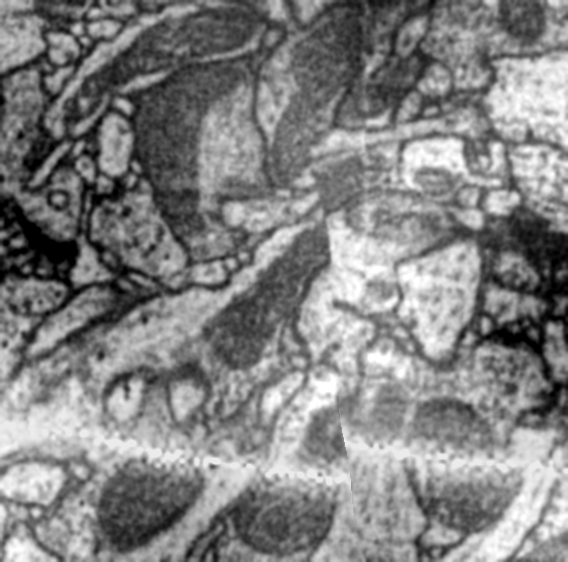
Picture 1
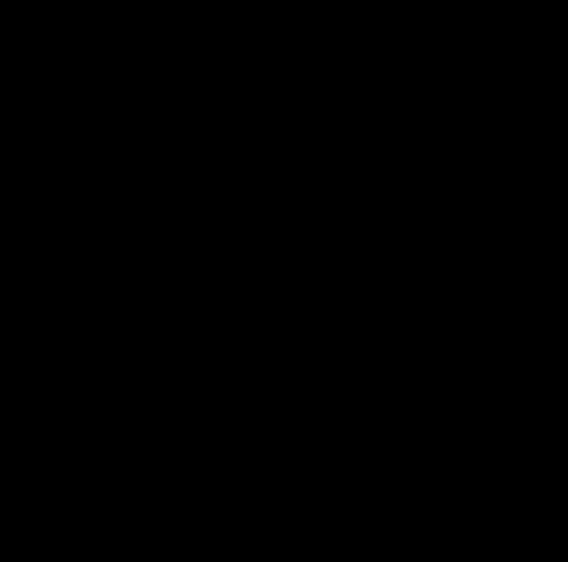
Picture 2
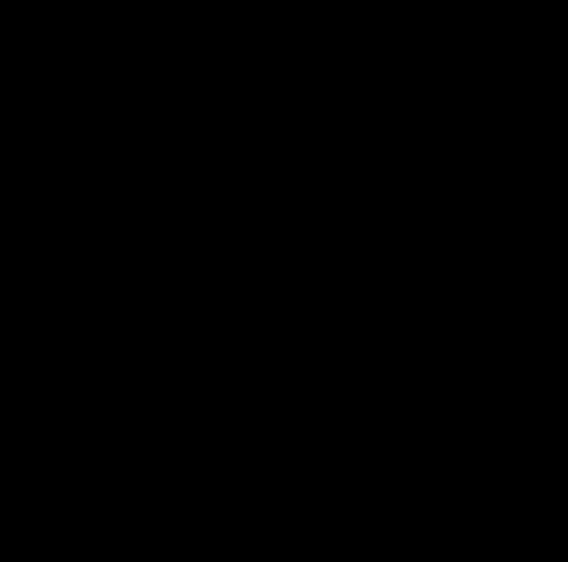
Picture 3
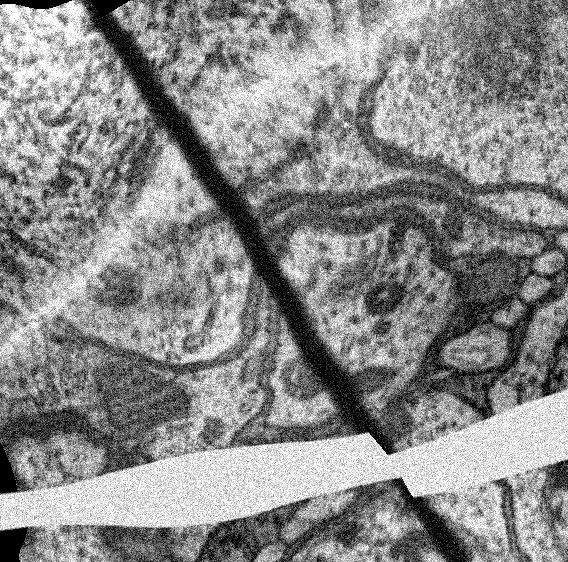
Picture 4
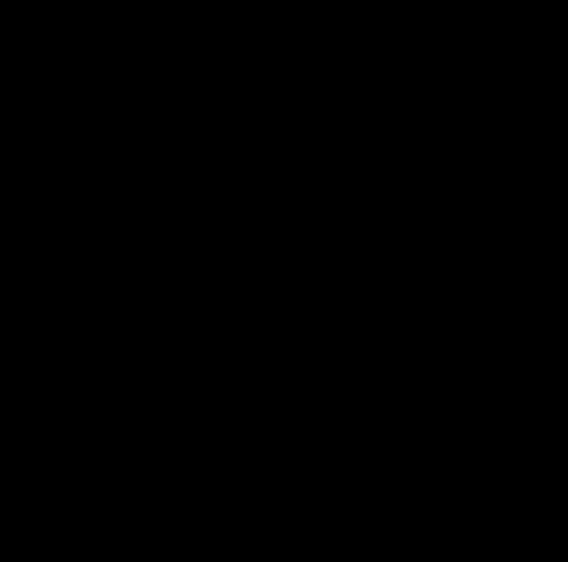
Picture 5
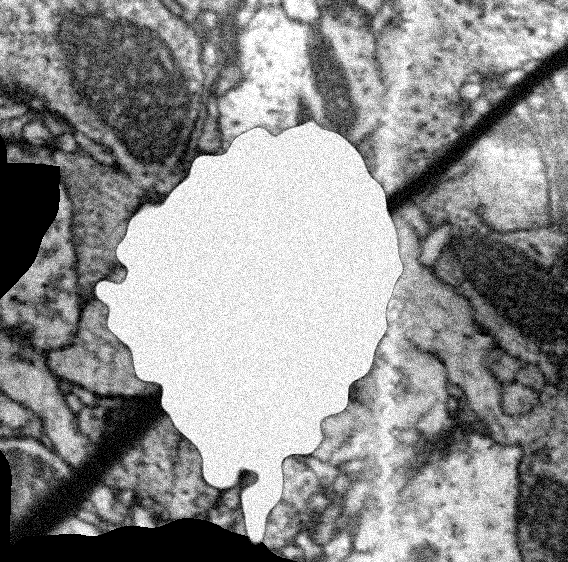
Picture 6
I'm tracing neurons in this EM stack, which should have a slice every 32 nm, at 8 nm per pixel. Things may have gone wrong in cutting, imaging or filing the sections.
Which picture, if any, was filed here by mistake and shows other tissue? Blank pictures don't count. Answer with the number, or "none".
4

